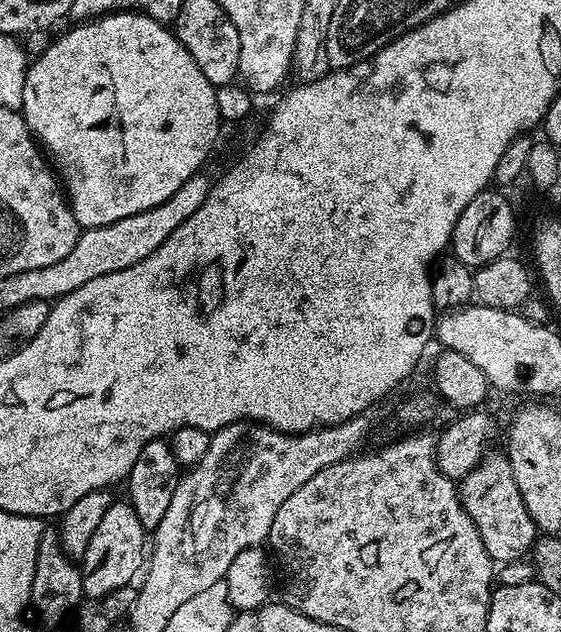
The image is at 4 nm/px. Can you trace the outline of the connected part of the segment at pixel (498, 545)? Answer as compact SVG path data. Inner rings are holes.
M488 453L482 461L473 468L458 484L459 499L463 502L465 513L477 525L481 533L481 541L485 541L485 549L489 557L499 565L515 562L524 558L535 546L537 540L537 528L533 517L529 517L529 509L525 509L525 501L521 497L521 489L517 489L517 481L513 478L513 465L509 465L506 454Z

